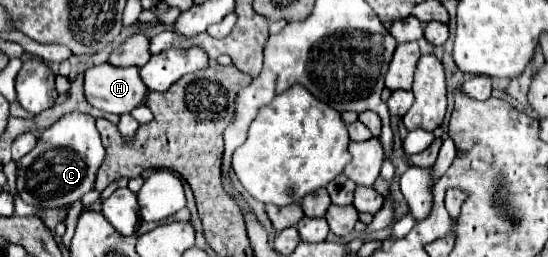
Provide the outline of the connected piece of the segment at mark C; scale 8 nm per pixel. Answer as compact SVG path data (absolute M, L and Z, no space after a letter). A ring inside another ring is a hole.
M72 112L44 130L32 152L16 162L16 188L20 198L38 208L70 206L86 192L94 188L96 170L104 160L104 146L94 126L94 118L88 114Z

